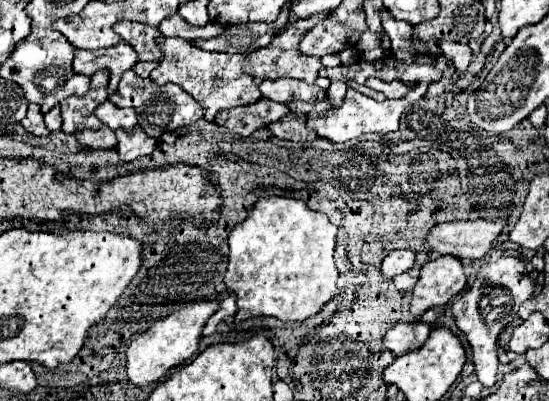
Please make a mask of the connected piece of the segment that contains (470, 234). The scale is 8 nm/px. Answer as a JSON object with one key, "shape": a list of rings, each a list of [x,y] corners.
{"shape":[[[468,220],[468,222],[444,222],[430,230],[426,244],[432,254],[452,254],[460,258],[482,258],[500,232],[506,220]]]}

